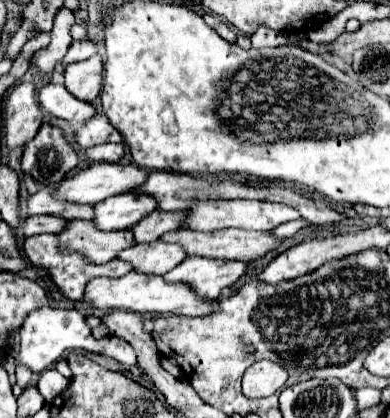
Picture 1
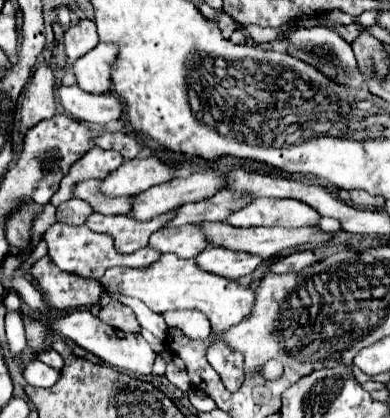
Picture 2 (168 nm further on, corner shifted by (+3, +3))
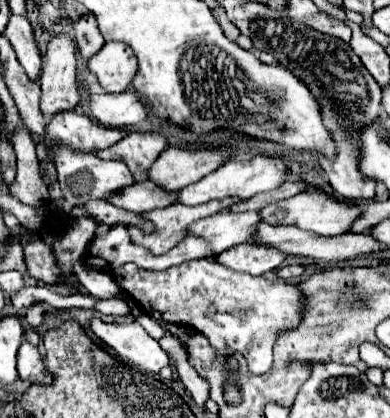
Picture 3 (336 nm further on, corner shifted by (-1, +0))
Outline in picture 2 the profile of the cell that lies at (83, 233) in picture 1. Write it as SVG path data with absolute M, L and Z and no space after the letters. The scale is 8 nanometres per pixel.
M168 211L148 221L138 221L132 215L102 215L92 213L86 225L96 233L108 233L114 237L114 247L118 253L134 253L148 245L152 233L162 229L170 219L174 219L176 211Z

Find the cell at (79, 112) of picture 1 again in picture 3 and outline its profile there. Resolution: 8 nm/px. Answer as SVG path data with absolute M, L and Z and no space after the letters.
M136 92L92 94L90 118L108 128L124 128L146 120L146 108Z

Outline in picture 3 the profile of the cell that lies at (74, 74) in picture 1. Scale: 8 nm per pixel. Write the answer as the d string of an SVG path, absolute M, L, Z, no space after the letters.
M106 42L100 52L88 60L88 70L96 74L106 92L124 92L138 70L136 56L128 44Z

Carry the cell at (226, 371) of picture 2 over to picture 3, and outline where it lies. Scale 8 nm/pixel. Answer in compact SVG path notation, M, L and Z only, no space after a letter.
M210 258L190 260L162 272L124 264L118 272L114 272L114 280L118 280L118 286L128 292L156 322L196 328L210 340L214 350L232 348L240 352L254 376L272 368L272 346L278 332L298 326L300 322L302 294L294 284L234 272Z

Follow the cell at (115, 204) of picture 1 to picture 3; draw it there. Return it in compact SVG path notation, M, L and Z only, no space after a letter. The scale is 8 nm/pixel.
M254 156L250 160L230 160L230 162L222 164L218 170L210 172L202 180L198 180L196 184L190 184L190 186L178 190L176 194L178 194L180 204L196 206L196 204L204 204L204 202L210 202L210 200L222 200L222 198L234 198L234 196L250 198L254 194L270 192L270 190L278 188L284 180L286 180L286 164L284 164L284 160L266 158L266 156Z

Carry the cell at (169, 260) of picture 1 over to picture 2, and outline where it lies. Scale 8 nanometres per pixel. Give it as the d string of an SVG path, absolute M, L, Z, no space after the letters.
M188 223L182 227L164 227L150 237L150 247L162 253L176 253L182 259L196 257L208 245L210 241L202 237L200 223Z

